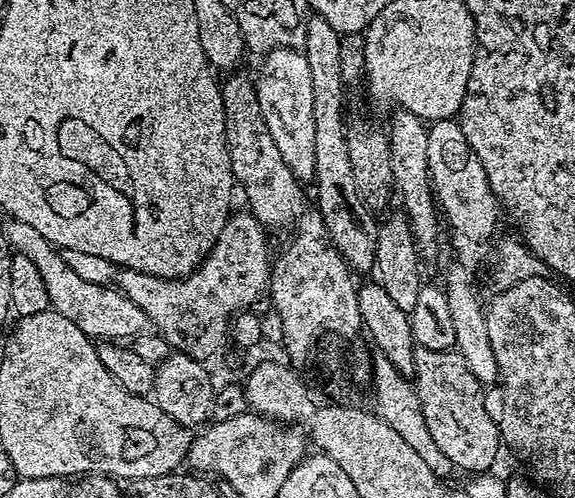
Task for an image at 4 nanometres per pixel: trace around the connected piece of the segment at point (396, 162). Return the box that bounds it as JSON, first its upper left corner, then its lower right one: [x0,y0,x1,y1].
[387,108,442,252]

